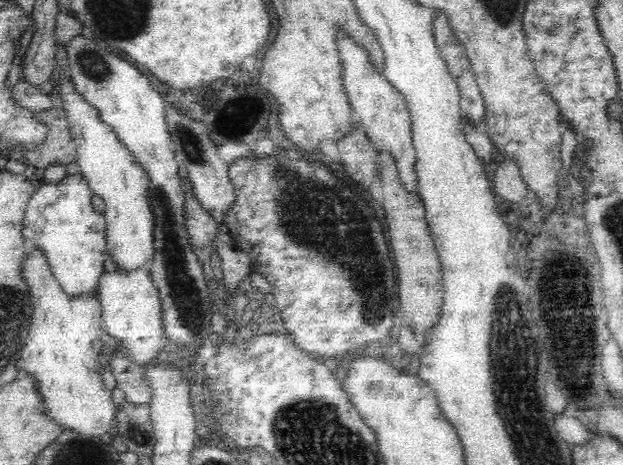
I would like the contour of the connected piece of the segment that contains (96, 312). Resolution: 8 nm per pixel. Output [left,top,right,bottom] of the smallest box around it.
[20,246,116,436]

